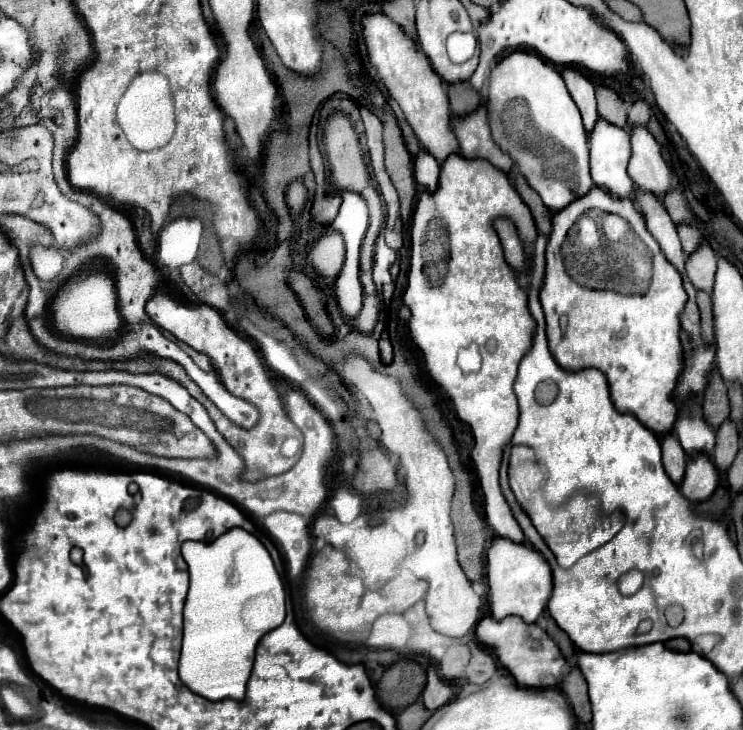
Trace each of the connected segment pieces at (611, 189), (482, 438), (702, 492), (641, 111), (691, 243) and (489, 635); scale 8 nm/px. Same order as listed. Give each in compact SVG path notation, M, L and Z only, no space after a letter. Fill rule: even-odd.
M598 119L594 135L590 135L590 169L596 187L602 187L614 197L632 197L634 183L626 171L630 161L630 135Z
M450 155L450 159L442 165L442 183L438 191L434 195L426 195L424 191L418 193L416 211L412 217L412 257L404 305L412 311L410 333L414 343L424 353L430 377L450 395L458 417L472 427L476 441L472 461L486 497L488 525L498 537L514 543L526 543L526 537L500 491L498 467L502 449L508 445L510 435L518 425L518 401L512 385L518 373L518 363L532 345L536 323L528 311L526 291L518 289L518 283L514 283L514 271L510 271L502 259L502 245L498 243L498 235L494 235L494 227L490 227L490 219L494 219L494 215L514 215L514 219L518 219L518 227L522 227L522 235L526 235L530 243L536 241L534 219L516 189L510 187L508 175L484 159L480 161ZM490 341L494 341L492 351L486 347Z
M700 455L698 459L688 459L686 475L684 481L680 483L682 495L692 503L700 503L710 499L716 487L718 487L718 471L714 463L710 459L702 459Z
M644 99L636 101L636 105L632 105L632 109L628 113L628 131L634 127L646 127L650 121L650 115L652 115L652 109L650 109L648 101L644 101Z
M680 225L678 227L678 235L680 235L680 241L682 241L682 249L686 255L694 253L702 241L702 233L698 233L696 227L690 227L690 225Z
M486 615L486 619L482 619L482 623L478 623L478 627L476 627L476 637L482 645L490 647L498 655L500 663L524 687L532 687L532 689L558 687L558 685L562 685L564 675L568 673L566 671L568 663L566 663L564 655L560 653L558 645L548 637L548 633L544 629L540 629L538 625L524 623L518 617L494 621L490 615Z

